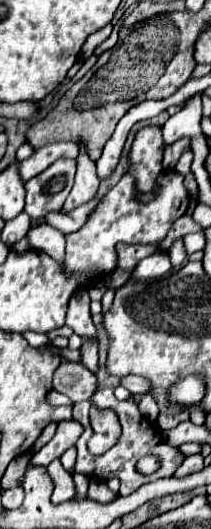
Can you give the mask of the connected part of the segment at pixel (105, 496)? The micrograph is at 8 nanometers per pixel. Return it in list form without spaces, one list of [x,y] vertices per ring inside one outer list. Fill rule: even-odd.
[[[89,480],[89,498],[97,500],[97,502],[109,502],[115,494],[107,488],[107,484],[103,480]]]

